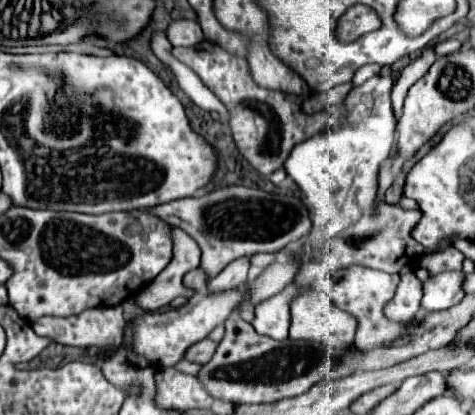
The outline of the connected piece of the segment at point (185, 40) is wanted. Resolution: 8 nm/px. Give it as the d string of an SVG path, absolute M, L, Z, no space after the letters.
M175 20L167 30L167 38L173 46L197 46L203 40L203 30L193 20Z

